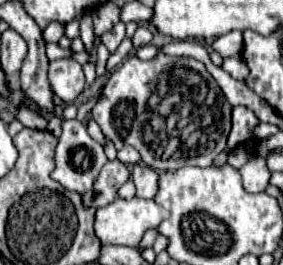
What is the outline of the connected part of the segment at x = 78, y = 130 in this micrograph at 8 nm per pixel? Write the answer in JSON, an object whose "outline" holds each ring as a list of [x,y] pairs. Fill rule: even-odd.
{"outline":[[[77,119],[63,121],[63,133],[55,151],[55,171],[51,173],[51,177],[69,191],[85,193],[93,187],[93,181],[97,179],[105,163],[107,157],[101,143],[87,135],[85,125]],[[81,155],[87,155],[91,159],[91,167],[85,171],[79,163]]]}

